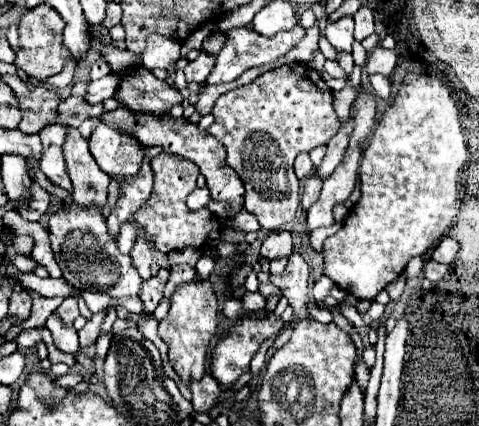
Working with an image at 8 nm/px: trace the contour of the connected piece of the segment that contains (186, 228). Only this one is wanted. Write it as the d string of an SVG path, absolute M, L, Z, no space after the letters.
M159 154L151 160L151 172L155 178L153 192L149 200L135 212L135 222L143 230L143 234L151 240L151 244L169 254L173 250L183 250L183 248L203 248L205 242L209 240L211 232L219 232L221 224L219 218L205 206L199 210L189 210L187 208L187 196L191 190L195 190L195 180L199 176L197 166L191 160L181 160L181 156L173 154Z

